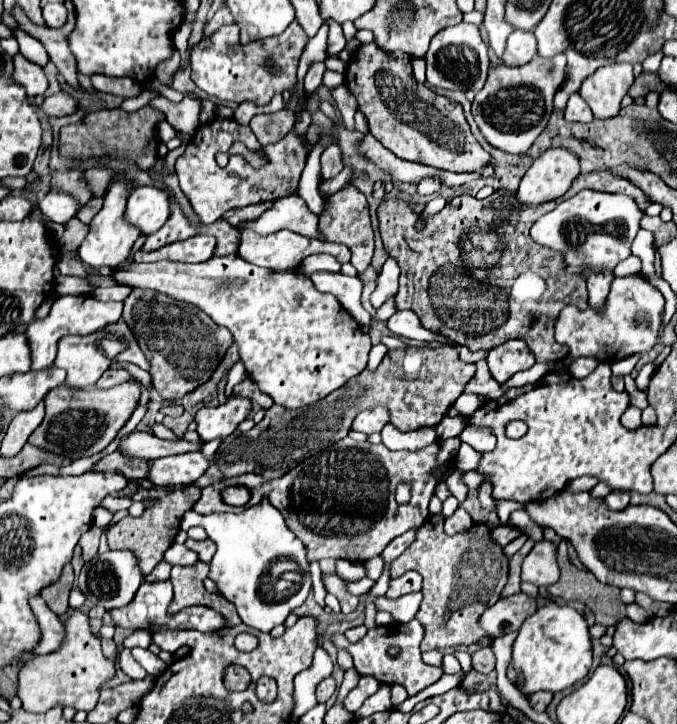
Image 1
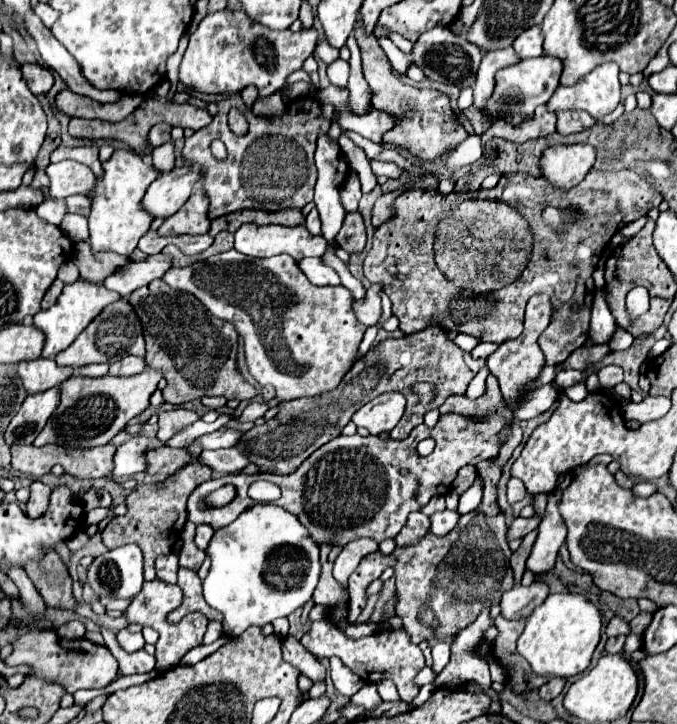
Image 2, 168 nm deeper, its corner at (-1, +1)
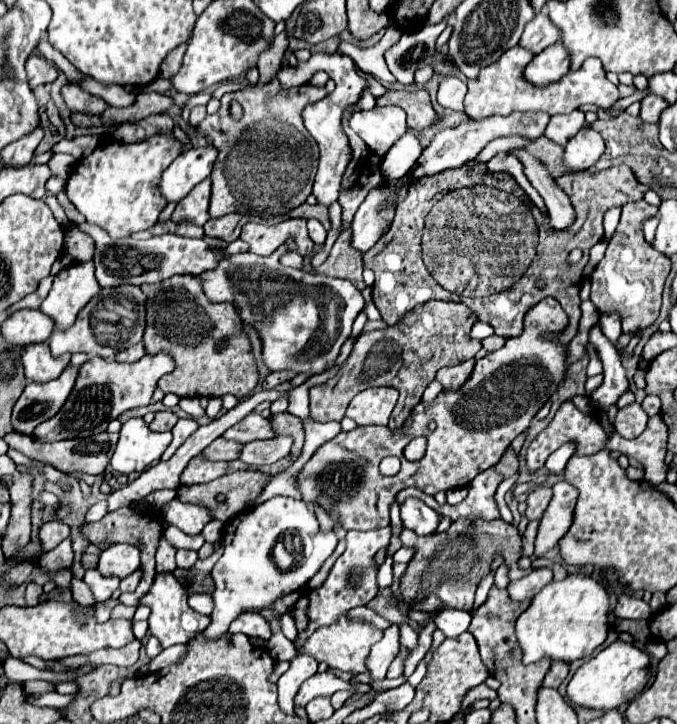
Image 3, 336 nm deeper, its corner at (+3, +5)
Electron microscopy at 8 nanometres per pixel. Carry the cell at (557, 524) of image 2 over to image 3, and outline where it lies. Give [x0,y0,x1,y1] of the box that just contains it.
[534,482,578,558]

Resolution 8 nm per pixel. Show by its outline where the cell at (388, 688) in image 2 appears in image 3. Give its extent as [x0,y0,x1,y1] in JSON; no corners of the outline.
[366,624,398,680]

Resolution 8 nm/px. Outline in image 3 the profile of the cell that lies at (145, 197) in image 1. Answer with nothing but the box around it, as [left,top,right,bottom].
[162,146,218,202]

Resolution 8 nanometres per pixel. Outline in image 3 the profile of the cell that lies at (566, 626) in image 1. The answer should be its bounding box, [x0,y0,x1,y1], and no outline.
[516,574,608,664]

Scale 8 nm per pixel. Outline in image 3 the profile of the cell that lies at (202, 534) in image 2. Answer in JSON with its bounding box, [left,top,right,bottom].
[202,520,224,544]

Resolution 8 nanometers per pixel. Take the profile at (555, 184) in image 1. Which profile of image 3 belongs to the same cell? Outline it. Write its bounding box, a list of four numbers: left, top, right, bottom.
[564,126,604,170]

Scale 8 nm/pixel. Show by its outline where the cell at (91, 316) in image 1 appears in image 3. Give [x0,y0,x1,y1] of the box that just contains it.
[40,260,100,330]

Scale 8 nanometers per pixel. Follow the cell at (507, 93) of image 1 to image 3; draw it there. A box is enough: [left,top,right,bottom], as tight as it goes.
[526,42,570,86]

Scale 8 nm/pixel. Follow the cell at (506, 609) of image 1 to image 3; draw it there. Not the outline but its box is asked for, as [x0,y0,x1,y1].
[508,568,552,600]

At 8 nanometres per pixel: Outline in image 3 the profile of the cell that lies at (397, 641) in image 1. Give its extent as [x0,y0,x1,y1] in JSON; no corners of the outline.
[304,614,382,676]

